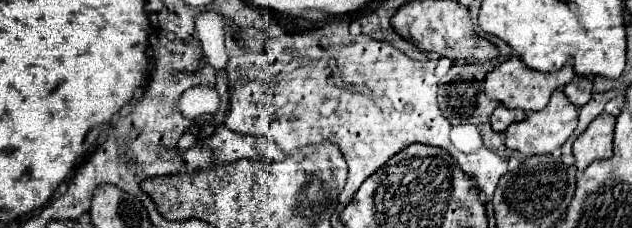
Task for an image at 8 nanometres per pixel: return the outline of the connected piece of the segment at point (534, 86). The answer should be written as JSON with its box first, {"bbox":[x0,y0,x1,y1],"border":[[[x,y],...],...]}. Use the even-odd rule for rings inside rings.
{"bbox":[485,56,575,112],"border":[[[517,56],[509,58],[507,62],[499,64],[493,72],[487,74],[485,78],[485,94],[491,100],[497,100],[499,104],[507,106],[507,108],[519,108],[525,112],[535,112],[535,110],[543,110],[543,106],[547,106],[551,94],[563,86],[567,86],[567,82],[571,82],[575,78],[573,72],[573,62],[567,60],[567,64],[559,70],[559,72],[551,72],[551,74],[543,74],[537,70],[527,68]]]}

